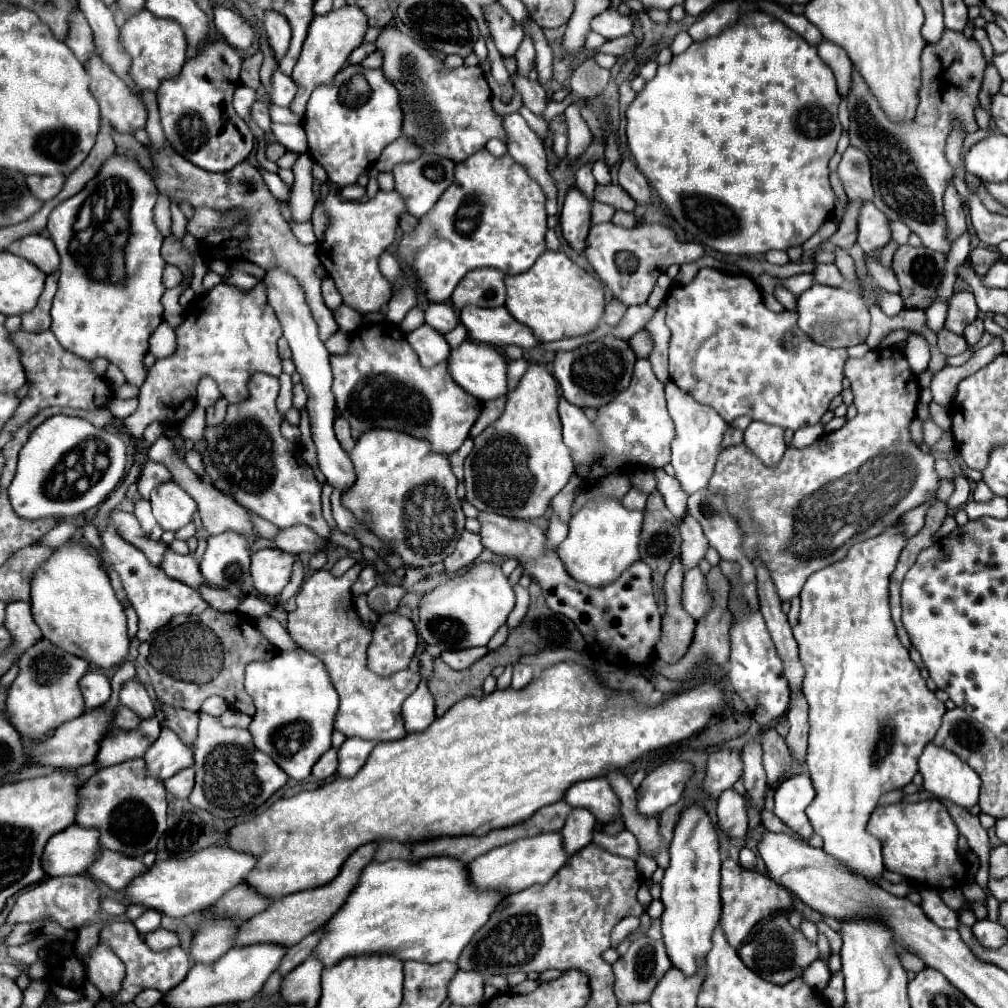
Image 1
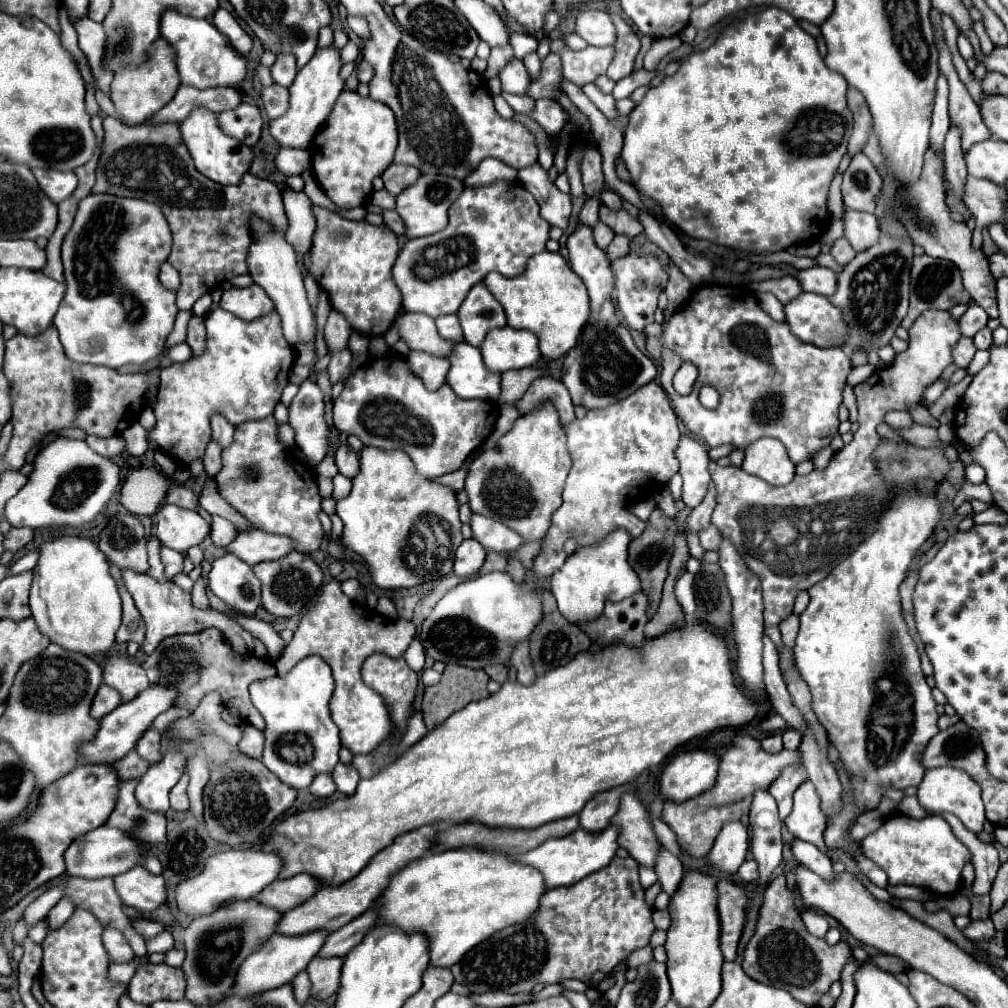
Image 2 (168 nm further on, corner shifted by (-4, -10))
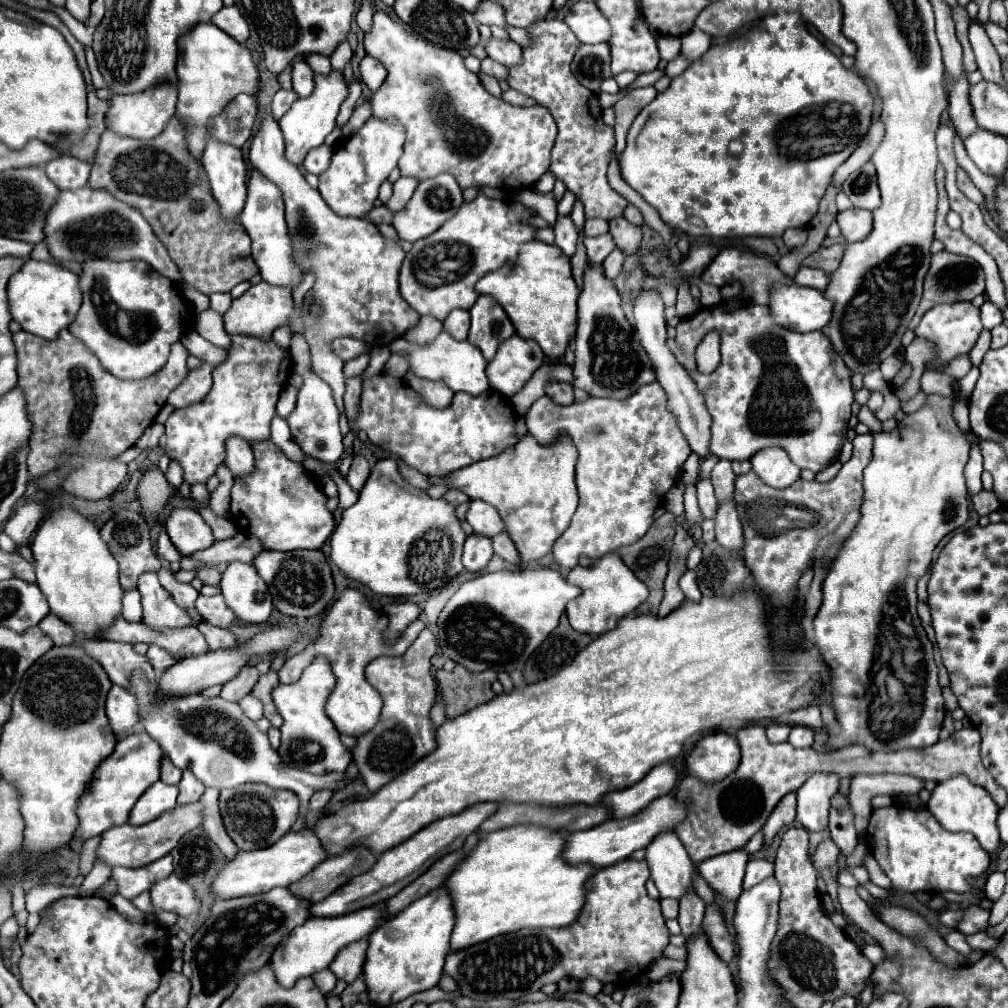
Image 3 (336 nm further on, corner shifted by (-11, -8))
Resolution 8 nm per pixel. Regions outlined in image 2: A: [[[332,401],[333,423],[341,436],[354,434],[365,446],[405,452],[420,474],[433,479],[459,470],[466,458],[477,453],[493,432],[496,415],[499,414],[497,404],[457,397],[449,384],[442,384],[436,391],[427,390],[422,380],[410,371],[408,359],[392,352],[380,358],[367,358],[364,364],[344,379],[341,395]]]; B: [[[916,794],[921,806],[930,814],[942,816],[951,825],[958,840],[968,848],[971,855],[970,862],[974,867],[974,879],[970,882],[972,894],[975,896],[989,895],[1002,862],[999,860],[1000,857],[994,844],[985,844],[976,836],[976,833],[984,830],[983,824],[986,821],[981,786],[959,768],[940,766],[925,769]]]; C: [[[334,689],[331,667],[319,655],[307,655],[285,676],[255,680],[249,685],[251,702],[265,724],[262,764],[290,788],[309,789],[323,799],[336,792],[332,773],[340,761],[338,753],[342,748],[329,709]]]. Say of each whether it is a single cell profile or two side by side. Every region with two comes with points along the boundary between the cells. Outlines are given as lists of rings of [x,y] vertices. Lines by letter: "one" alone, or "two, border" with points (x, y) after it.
A: one
B: two, border (939, 814), (944, 811), (952, 813), (968, 829), (975, 833)
C: two, border (331, 773), (319, 773), (308, 785), (308, 788)

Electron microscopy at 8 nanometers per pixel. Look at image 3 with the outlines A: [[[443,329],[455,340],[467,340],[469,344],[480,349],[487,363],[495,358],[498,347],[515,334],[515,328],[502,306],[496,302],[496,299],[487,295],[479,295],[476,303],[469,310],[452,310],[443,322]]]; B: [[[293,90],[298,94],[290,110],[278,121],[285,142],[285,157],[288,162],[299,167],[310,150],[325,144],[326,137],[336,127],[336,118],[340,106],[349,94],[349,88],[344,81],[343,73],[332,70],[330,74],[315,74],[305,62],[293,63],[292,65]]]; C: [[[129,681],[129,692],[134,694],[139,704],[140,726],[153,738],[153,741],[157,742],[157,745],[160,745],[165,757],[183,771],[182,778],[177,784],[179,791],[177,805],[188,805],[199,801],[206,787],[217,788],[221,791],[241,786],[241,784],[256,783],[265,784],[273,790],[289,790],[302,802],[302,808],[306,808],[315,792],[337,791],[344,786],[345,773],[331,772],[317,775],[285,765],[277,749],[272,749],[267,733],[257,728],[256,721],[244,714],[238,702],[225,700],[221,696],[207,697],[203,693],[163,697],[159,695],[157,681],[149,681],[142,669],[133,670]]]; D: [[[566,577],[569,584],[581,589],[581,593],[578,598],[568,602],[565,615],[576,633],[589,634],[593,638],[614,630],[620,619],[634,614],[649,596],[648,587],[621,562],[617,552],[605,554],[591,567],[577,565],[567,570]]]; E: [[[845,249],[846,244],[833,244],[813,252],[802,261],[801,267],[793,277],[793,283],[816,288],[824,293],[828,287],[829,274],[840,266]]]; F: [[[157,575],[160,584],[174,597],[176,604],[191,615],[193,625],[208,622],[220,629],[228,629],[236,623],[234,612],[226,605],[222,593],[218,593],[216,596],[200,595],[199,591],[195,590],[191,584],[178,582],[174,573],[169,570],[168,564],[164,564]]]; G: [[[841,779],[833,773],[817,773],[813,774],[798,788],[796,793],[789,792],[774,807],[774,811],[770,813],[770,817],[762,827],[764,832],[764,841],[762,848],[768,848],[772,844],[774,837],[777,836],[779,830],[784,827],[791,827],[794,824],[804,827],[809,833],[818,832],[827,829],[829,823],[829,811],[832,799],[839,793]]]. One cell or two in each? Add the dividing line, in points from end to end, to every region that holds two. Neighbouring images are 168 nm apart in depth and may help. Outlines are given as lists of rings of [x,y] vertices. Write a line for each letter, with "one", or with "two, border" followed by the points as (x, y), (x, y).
A: two, border (469, 310), (470, 325), (467, 331), (467, 339)
B: two, border (315, 74), (312, 91), (305, 97), (298, 97)
C: two, border (183, 771), (189, 769), (207, 786)
D: one
E: two, border (801, 267), (803, 265), (818, 267), (828, 274)
F: two, border (199, 594), (194, 603), (197, 611), (205, 621)
G: two, border (795, 793), (796, 814), (794, 820), (796, 823)

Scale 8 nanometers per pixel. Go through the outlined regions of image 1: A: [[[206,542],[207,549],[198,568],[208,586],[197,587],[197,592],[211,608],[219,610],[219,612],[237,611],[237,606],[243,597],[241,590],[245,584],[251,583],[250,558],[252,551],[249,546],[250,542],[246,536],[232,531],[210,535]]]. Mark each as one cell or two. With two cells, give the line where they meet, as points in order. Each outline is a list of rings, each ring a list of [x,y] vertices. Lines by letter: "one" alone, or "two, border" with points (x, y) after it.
A: two, border (208, 585), (236, 587), (240, 591)

